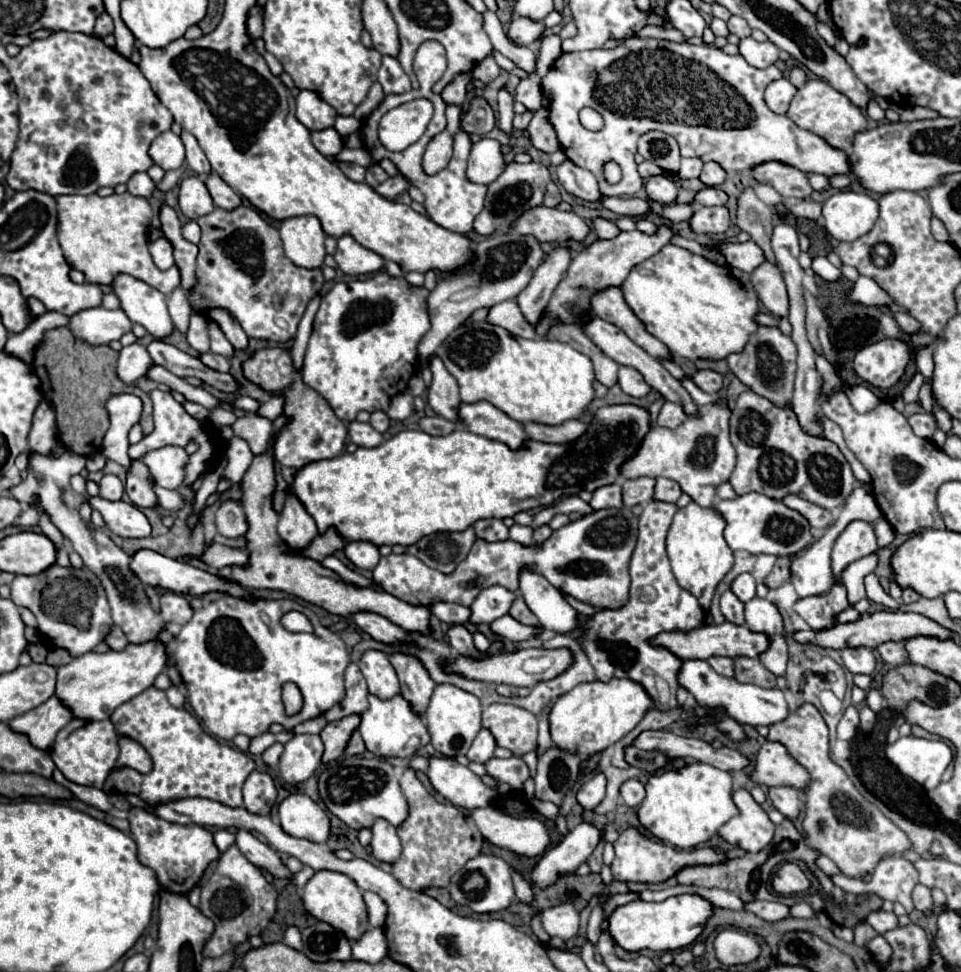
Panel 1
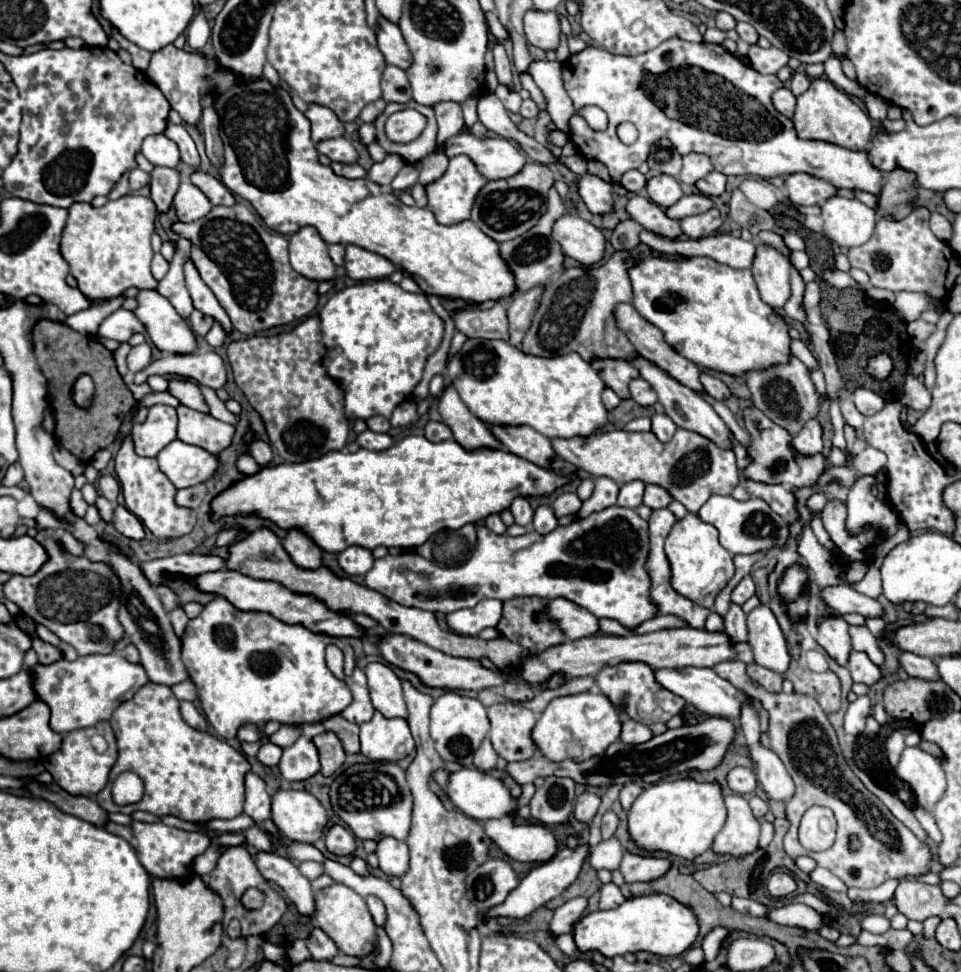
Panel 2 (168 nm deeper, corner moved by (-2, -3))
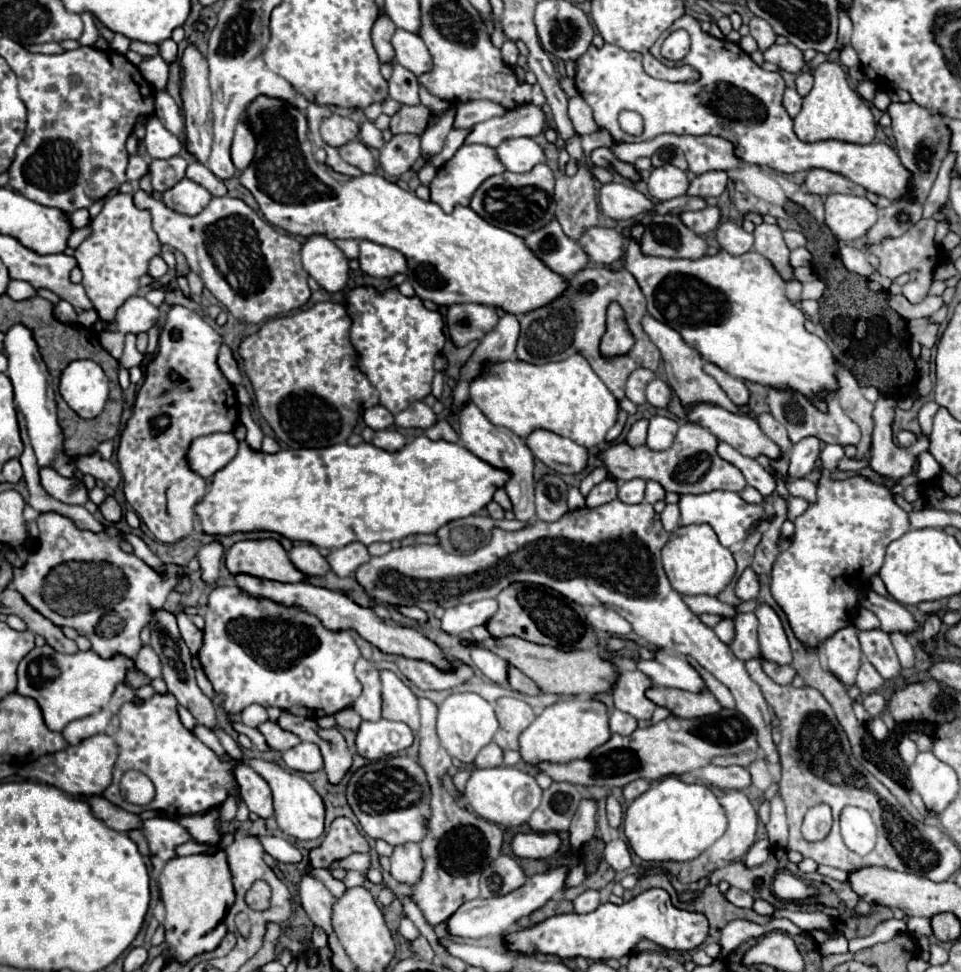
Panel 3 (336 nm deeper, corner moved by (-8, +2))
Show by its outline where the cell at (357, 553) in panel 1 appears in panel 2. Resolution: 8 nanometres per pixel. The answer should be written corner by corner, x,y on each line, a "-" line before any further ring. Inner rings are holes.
347,547
339,553
339,565
347,575
365,575
371,569
373,553
365,547

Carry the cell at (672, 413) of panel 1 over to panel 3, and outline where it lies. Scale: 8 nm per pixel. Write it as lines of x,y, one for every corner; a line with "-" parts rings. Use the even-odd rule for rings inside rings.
653,416
649,420
649,434
647,434
647,446
651,450
667,450
677,434
677,422
665,416

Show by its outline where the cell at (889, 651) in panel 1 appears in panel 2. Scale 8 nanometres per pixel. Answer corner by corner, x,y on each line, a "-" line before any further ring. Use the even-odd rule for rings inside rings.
901,651
899,653
899,665
907,671
907,675
911,677
919,677
919,679
927,679
927,681
935,681
939,679
937,667
933,663
933,659
929,657
919,657
915,653
909,651

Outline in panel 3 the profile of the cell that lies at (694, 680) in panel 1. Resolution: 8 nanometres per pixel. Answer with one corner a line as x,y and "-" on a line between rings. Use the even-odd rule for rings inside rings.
661,648
655,650
655,658
637,660
635,666
657,686
669,686
689,692
701,692
705,688
699,672
685,660
685,656
673,656

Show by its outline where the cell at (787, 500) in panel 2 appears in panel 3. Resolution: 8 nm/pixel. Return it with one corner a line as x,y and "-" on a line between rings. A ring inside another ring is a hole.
719,442
717,454
721,454
721,458
725,458
729,464
737,466
737,468
743,472
747,484
753,486
753,488
757,488
763,496
769,496
769,494
775,490
775,480
773,480
773,476
771,476
769,472
765,472
765,470
759,466
757,460
739,454
737,450
733,450
733,448
731,448
729,444
725,444
725,442

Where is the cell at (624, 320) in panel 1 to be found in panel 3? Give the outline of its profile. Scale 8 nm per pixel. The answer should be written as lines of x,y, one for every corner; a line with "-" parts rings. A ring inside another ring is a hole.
649,314
643,318
643,330
645,330
647,336
655,342
655,346
661,350
661,356
663,356
663,360
665,360
665,370
667,370
669,384
671,384
671,388
675,390
675,394
679,396
679,400
681,400
681,404
683,404
685,410
689,410
689,406
697,406
697,402
709,402
709,404
721,406
721,408
725,408
725,410
729,410
729,412
733,412
733,414
741,414
741,412
739,412
739,406
735,406
735,404
727,398
727,394
719,388
719,384
717,384
709,374
703,372
703,368
701,368
701,366
703,366
703,358
699,356
697,350
693,350
691,346
687,346
687,344
683,342
683,338
681,338
681,334
679,334
677,330
669,328
667,324
655,320
655,318
649,316

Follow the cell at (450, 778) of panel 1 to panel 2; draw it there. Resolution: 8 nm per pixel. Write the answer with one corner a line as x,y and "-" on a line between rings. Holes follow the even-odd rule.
461,769
461,771
455,771
449,775
449,785
447,785
447,795
449,799
453,801
453,805
457,809
461,809
461,813
465,813
467,817
471,819
481,819
481,821
487,821
487,819
495,819
495,817
503,817
503,815
509,815
513,811
517,811
521,805
529,803
533,793
535,793
535,785
523,785
523,795
519,799
513,799
509,795
509,789
503,787
503,783
499,779
495,779
493,775
485,773
485,771
479,771
479,769

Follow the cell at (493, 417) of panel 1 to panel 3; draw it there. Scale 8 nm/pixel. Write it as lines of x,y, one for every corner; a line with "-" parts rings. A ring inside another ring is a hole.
535,430
525,442
535,458
559,474
579,474
587,466
589,450
559,434

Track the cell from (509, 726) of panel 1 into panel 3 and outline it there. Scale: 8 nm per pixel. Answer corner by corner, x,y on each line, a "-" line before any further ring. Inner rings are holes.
499,698
495,702
495,714
499,720
499,730
495,734
495,744
503,750
517,750
519,748
519,734
535,720
533,710
517,698

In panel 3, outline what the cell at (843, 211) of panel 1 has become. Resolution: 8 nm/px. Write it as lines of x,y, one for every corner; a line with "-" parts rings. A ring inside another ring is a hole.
829,194
825,198
825,224
845,242
863,238
875,222
877,208
867,198
849,194

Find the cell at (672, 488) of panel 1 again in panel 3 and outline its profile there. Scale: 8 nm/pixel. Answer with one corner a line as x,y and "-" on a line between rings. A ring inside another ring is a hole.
647,482
647,490
645,490
645,500
649,504
655,504
657,500
665,500
665,490
659,482

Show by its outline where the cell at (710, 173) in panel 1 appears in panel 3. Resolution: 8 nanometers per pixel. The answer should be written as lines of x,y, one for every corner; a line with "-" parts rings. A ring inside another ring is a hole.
705,172
691,180
687,194
709,198
709,196
721,196
727,186
727,172

